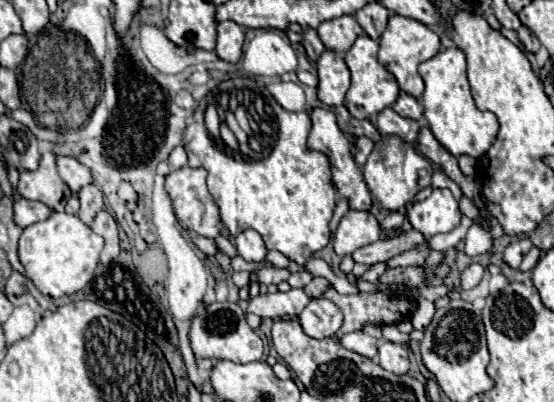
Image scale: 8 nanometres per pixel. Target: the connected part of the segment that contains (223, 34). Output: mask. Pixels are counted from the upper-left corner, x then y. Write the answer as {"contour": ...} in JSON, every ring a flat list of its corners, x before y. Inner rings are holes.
{"contour":[[234,21,218,23,218,45,216,53,220,59,228,63,238,63,242,57,244,45,244,29]]}

